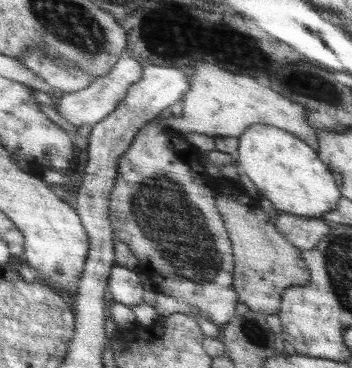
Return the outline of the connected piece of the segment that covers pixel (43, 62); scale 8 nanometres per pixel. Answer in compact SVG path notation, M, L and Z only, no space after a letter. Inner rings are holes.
M39 49L29 51L19 61L35 75L44 79L47 84L50 84L58 95L83 90L96 78L83 72L81 68L71 70L59 68L52 59L41 55Z

